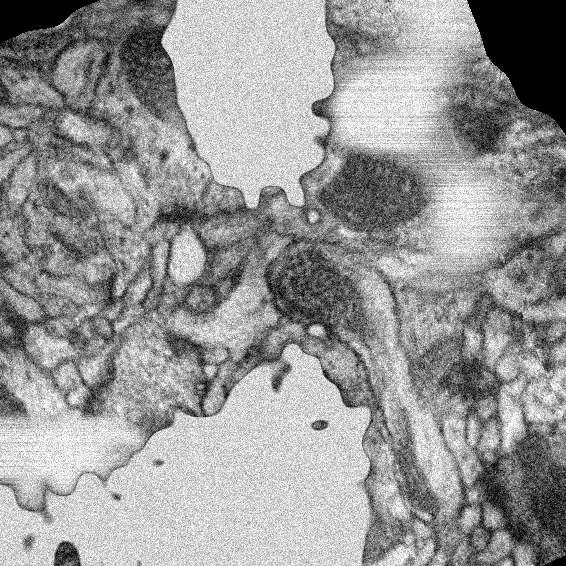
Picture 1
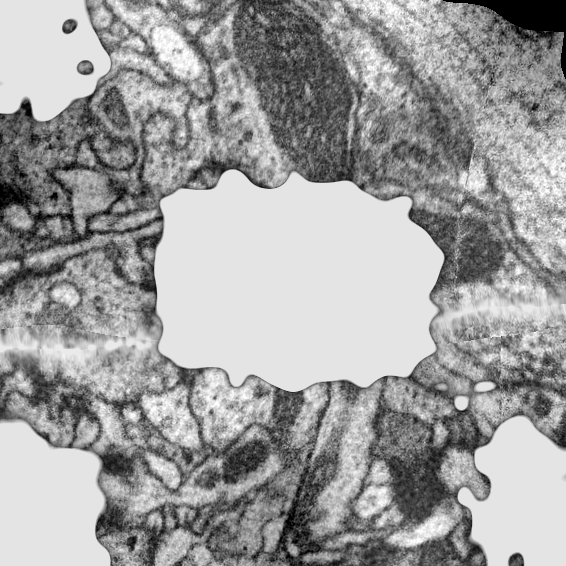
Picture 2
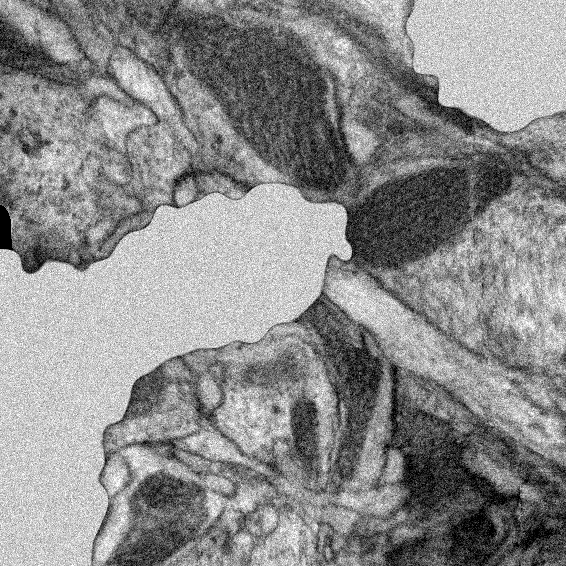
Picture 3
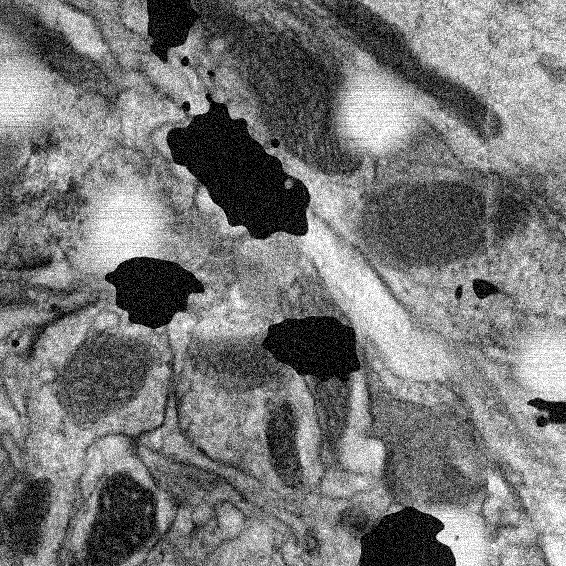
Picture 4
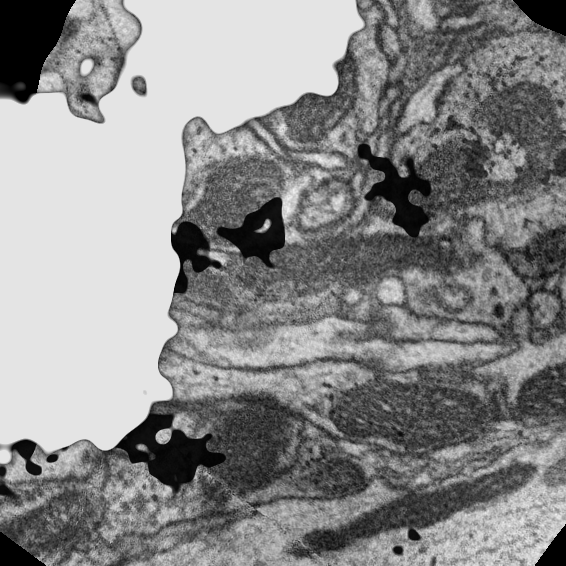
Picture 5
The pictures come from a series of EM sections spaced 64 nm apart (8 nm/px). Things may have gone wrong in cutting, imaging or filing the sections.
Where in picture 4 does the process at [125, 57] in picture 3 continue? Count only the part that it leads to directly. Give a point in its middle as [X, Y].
[170, 73]

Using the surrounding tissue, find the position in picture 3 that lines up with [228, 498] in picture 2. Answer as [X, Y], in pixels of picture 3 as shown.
[274, 500]

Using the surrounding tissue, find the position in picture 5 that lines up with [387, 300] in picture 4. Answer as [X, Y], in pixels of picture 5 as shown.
[216, 357]

